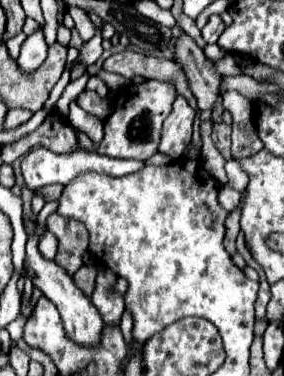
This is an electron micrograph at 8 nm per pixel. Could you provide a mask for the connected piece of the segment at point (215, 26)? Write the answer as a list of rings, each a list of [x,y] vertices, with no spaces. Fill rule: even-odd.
[[[210,16],[210,20],[208,20],[208,24],[202,28],[202,38],[204,38],[204,42],[206,44],[216,44],[216,40],[218,40],[218,36],[224,32],[224,22],[222,22],[222,18],[220,16]]]

